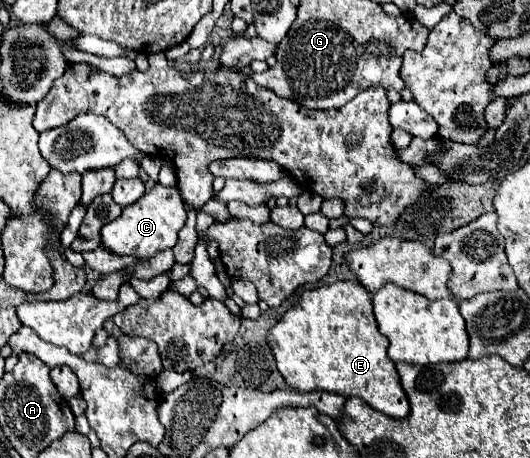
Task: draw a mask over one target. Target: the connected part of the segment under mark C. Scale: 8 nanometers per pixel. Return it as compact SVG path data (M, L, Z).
M156 184L152 192L144 194L138 202L126 206L114 222L108 222L102 228L100 246L118 256L134 256L146 260L162 250L174 248L178 242L178 230L184 226L184 222L186 210L178 188L166 188L162 184Z

